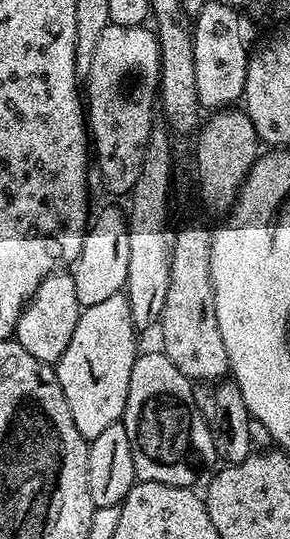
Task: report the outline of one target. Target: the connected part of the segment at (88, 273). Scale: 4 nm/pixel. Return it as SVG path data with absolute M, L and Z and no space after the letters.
M106 207L98 216L93 216L82 242L82 253L74 258L72 274L76 285L76 301L89 305L105 301L119 294L126 286L128 277L128 219L114 207Z

